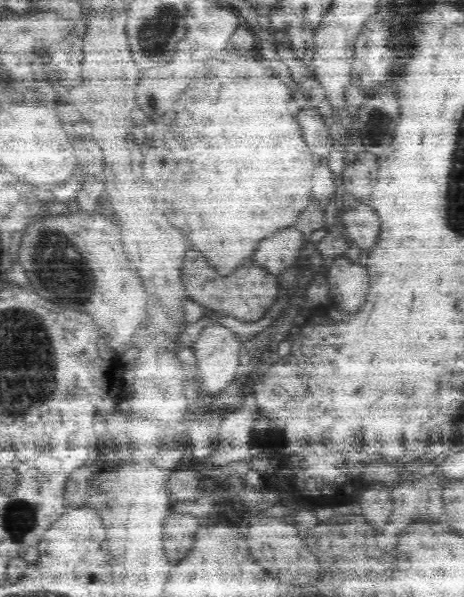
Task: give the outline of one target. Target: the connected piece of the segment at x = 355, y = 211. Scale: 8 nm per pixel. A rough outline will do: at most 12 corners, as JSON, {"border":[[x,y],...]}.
{"border":[[352,206],[342,222],[362,252],[378,244],[380,220],[368,206]]}

